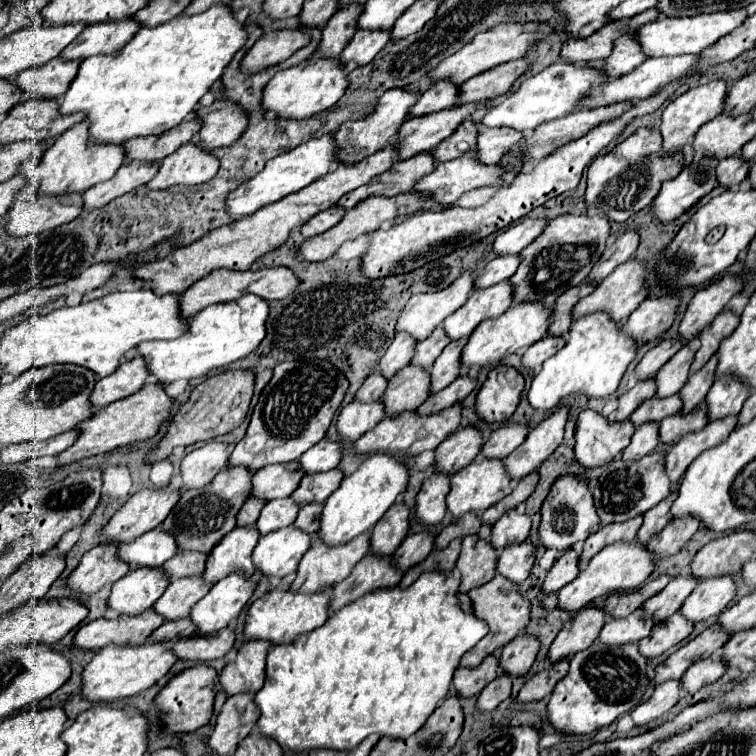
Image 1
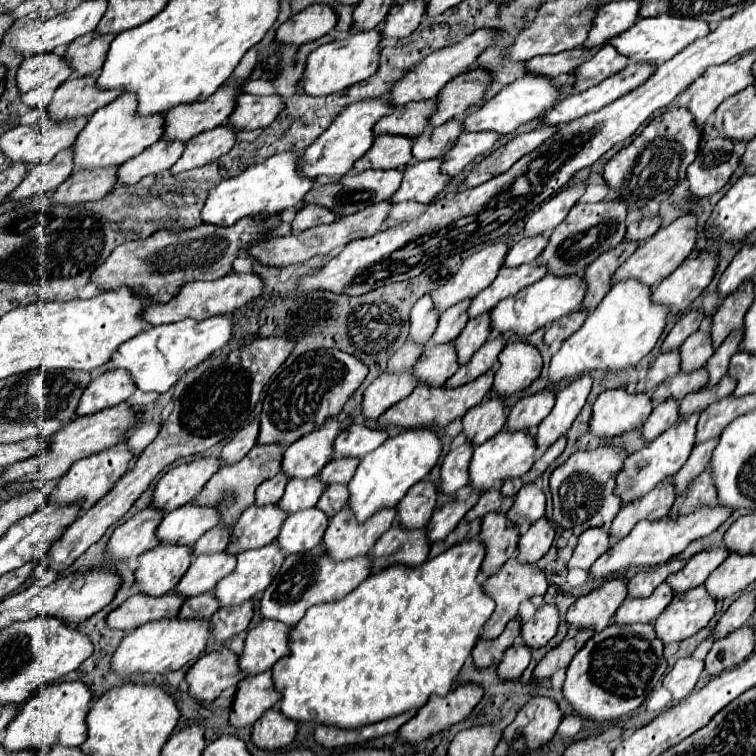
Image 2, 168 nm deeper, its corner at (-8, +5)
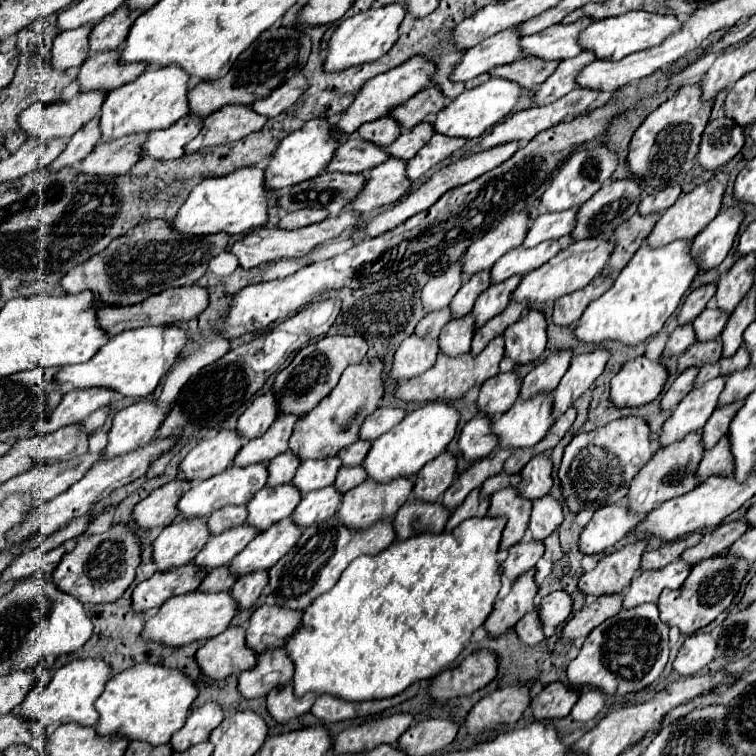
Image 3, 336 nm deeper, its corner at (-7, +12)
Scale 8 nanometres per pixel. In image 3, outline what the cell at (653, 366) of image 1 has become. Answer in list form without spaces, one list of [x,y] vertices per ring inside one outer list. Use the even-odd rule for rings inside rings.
[[[707,284],[701,288],[695,288],[683,302],[679,314],[677,314],[677,324],[689,324],[693,322],[709,304],[709,298],[715,296],[715,284]]]

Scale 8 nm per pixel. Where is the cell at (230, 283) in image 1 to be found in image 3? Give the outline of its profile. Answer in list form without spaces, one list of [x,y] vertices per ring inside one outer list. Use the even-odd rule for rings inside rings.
[[[199,284],[179,286],[179,288],[167,288],[155,296],[149,296],[145,302],[135,306],[105,306],[99,310],[99,322],[109,336],[115,336],[123,330],[133,330],[143,326],[167,326],[167,324],[181,326],[197,318],[207,306],[209,306],[209,290],[205,286],[199,286]]]

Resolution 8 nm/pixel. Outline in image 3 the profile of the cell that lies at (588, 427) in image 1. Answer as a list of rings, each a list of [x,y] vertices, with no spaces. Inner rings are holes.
[[[645,356],[629,360],[611,380],[611,404],[615,408],[639,408],[653,402],[663,390],[667,370]]]

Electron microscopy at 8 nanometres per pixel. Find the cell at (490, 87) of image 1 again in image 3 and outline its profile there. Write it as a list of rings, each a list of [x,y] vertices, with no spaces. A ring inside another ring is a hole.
[[[429,86],[421,92],[417,92],[413,98],[409,98],[403,106],[395,108],[391,114],[395,120],[399,120],[401,128],[411,130],[413,126],[425,122],[427,118],[435,116],[439,110],[443,110],[447,98],[437,86]]]

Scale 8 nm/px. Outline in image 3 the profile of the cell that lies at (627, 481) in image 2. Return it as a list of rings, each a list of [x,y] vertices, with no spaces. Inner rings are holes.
[[[715,378],[703,384],[703,388],[691,390],[661,426],[659,440],[657,440],[659,448],[675,444],[683,440],[683,436],[687,436],[689,432],[703,428],[703,424],[709,420],[709,416],[717,408],[717,398],[723,390],[723,384],[725,384],[723,378]]]

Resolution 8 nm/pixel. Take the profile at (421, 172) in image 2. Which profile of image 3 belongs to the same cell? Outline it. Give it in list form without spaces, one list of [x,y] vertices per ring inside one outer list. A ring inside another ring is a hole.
[[[389,158],[367,172],[367,186],[351,204],[351,210],[363,214],[375,208],[395,204],[411,192],[413,180],[407,178],[407,162]]]

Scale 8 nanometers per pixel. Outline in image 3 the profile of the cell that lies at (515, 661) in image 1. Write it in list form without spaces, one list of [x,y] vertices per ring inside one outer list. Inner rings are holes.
[[[563,590],[551,592],[549,596],[545,596],[541,600],[537,610],[539,610],[539,620],[541,620],[543,628],[545,626],[559,626],[571,614],[571,598]]]

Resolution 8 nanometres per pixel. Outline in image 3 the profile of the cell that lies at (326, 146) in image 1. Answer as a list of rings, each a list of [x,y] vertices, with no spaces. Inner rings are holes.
[[[243,166],[235,172],[229,172],[227,176],[213,176],[213,178],[205,178],[199,186],[195,186],[189,194],[189,198],[185,200],[185,204],[179,208],[177,218],[173,220],[173,228],[177,228],[183,234],[217,234],[217,232],[227,232],[227,234],[245,234],[247,230],[259,228],[267,224],[269,218],[269,208],[277,206],[279,200],[279,192],[277,190],[269,190],[265,184],[265,168],[257,168],[257,166]]]

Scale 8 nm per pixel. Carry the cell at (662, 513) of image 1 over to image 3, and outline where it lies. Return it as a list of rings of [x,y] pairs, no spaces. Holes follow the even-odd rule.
[[[735,402],[735,404],[729,404],[729,406],[723,406],[723,408],[717,408],[711,418],[707,420],[707,424],[703,426],[703,436],[701,436],[701,444],[705,450],[711,450],[727,432],[735,412],[741,408],[743,402]]]

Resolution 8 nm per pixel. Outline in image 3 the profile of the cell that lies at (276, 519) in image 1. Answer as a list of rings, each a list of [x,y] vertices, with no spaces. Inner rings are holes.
[[[337,456],[323,458],[323,460],[307,460],[299,464],[291,484],[299,488],[301,494],[307,494],[307,492],[331,486],[335,482],[335,474],[339,468],[341,468],[341,460]]]

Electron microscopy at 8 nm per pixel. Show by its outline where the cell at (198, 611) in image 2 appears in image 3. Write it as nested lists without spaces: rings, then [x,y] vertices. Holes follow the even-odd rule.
[[[215,568],[215,572],[207,574],[199,586],[199,590],[205,592],[221,592],[221,590],[229,590],[235,584],[235,576],[231,576],[227,572],[227,568]]]

